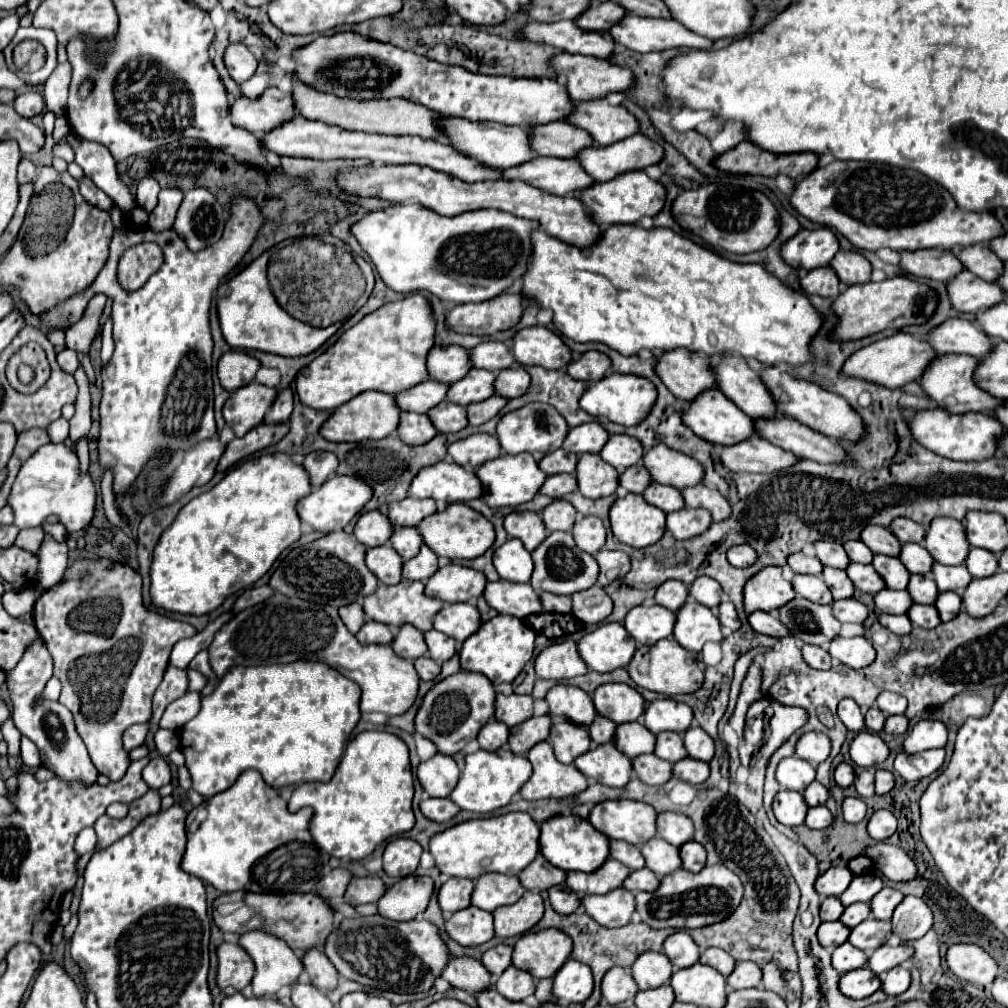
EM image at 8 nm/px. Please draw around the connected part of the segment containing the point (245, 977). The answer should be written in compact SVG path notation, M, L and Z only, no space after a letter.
M222 943L218 947L218 975L216 983L220 989L234 987L236 991L250 985L254 977L252 957L236 943Z

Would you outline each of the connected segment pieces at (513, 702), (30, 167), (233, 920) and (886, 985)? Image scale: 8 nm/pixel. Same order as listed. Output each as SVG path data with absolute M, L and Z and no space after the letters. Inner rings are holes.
M498 695L496 697L496 719L506 723L508 727L514 727L526 719L532 717L532 705L534 697L530 695Z
M22 159L18 165L18 183L28 183L36 177L36 165L30 159Z
M236 891L236 893L226 893L220 895L214 901L214 923L220 927L220 931L230 931L230 933L248 933L248 931L264 931L270 933L278 939L284 939L294 951L310 951L312 947L324 947L328 933L334 931L336 921L334 921L334 909L330 903L320 897L318 893L288 893L288 895L272 895L272 893L248 893L248 891ZM226 903L240 903L240 907L230 913L222 915L218 911L220 905Z
M896 967L896 969L892 969L892 971L886 975L886 979L882 981L882 991L884 991L886 995L896 997L896 995L904 993L904 991L910 987L910 981L912 981L910 971L904 969L904 967Z

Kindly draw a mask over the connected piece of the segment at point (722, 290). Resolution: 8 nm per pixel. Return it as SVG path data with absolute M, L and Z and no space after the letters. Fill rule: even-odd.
M612 225L608 227L600 241L592 247L574 247L568 245L556 237L550 237L544 231L534 231L532 233L532 243L534 243L534 255L532 255L532 265L528 269L528 273L524 275L524 297L526 299L536 299L540 301L540 305L544 309L552 309L554 311L554 325L556 329L566 335L572 341L578 343L588 343L588 341L596 341L596 343L604 343L610 349L630 357L636 355L640 349L648 349L648 351L672 351L678 347L684 347L688 351L704 351L708 357L714 355L722 355L722 353L736 353L742 355L744 359L752 357L758 359L764 365L778 365L778 363L788 363L792 367L800 367L804 363L816 363L816 357L810 351L810 343L814 339L814 335L818 333L818 329L824 323L824 315L820 311L816 311L812 307L812 303L808 301L808 297L800 291L790 289L786 283L782 283L776 275L772 275L764 265L758 263L734 263L730 259L724 259L716 253L712 253L710 249L704 249L700 245L696 245L694 241L674 233L672 229L664 229L664 227L654 227L654 229L642 229L640 225Z

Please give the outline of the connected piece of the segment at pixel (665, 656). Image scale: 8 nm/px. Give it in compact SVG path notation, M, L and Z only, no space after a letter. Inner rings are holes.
M674 637L662 639L650 647L640 647L628 665L628 673L638 687L650 689L660 695L670 695L670 697L680 693L694 693L704 683L704 671L698 669L696 653L684 649Z

